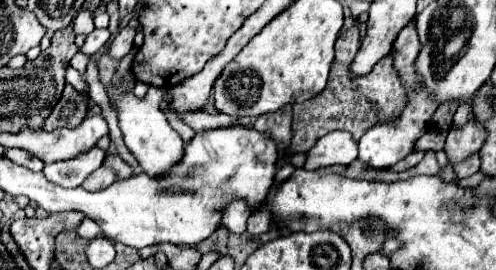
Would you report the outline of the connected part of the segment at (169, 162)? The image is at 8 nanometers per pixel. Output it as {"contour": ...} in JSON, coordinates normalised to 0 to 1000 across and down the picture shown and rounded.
{"contour":[[[258,270],[246,307],[238,322],[222,322],[230,367],[234,367],[234,396],[238,396],[238,456],[246,478],[246,507],[254,544],[266,559],[266,574],[278,589],[282,619],[302,648],[302,656],[327,656],[331,633],[347,626],[371,574],[371,522],[363,515],[363,500],[343,470],[343,456],[335,448],[331,419],[323,411],[323,374],[331,352],[331,330],[315,330],[302,322],[298,352],[290,367],[278,367],[266,344],[250,344],[250,315],[266,293],[270,278]]]}

